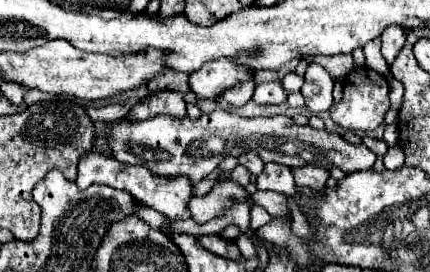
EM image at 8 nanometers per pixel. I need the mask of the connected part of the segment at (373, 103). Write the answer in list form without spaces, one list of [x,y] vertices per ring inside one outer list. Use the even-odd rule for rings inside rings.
[[[356,68],[348,74],[348,80],[344,84],[344,96],[342,102],[330,108],[332,120],[348,130],[354,132],[372,132],[384,122],[384,114],[390,110],[388,102],[388,82],[382,74],[370,70],[370,68]]]

